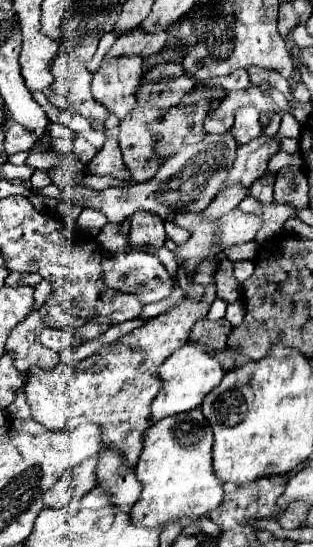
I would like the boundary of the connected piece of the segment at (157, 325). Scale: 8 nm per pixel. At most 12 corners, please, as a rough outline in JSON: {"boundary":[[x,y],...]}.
{"boundary":[[216,281],[204,297],[186,295],[166,313],[124,335],[146,351],[144,369],[156,369],[188,341],[192,325],[216,299]]}

